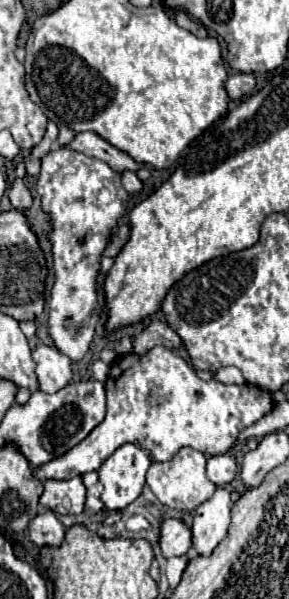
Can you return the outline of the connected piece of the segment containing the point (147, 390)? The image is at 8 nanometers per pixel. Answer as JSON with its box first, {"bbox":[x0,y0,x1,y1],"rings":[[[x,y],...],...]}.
{"bbox":[33,347,273,479],"rings":[[[153,347],[147,355],[121,355],[113,361],[107,391],[105,419],[73,449],[53,461],[35,467],[33,475],[47,479],[73,479],[87,471],[97,471],[105,459],[125,443],[135,443],[147,451],[151,461],[171,461],[181,447],[193,447],[205,455],[227,453],[239,431],[273,411],[271,393],[253,385],[225,385],[203,381],[195,369],[175,351]]]}

